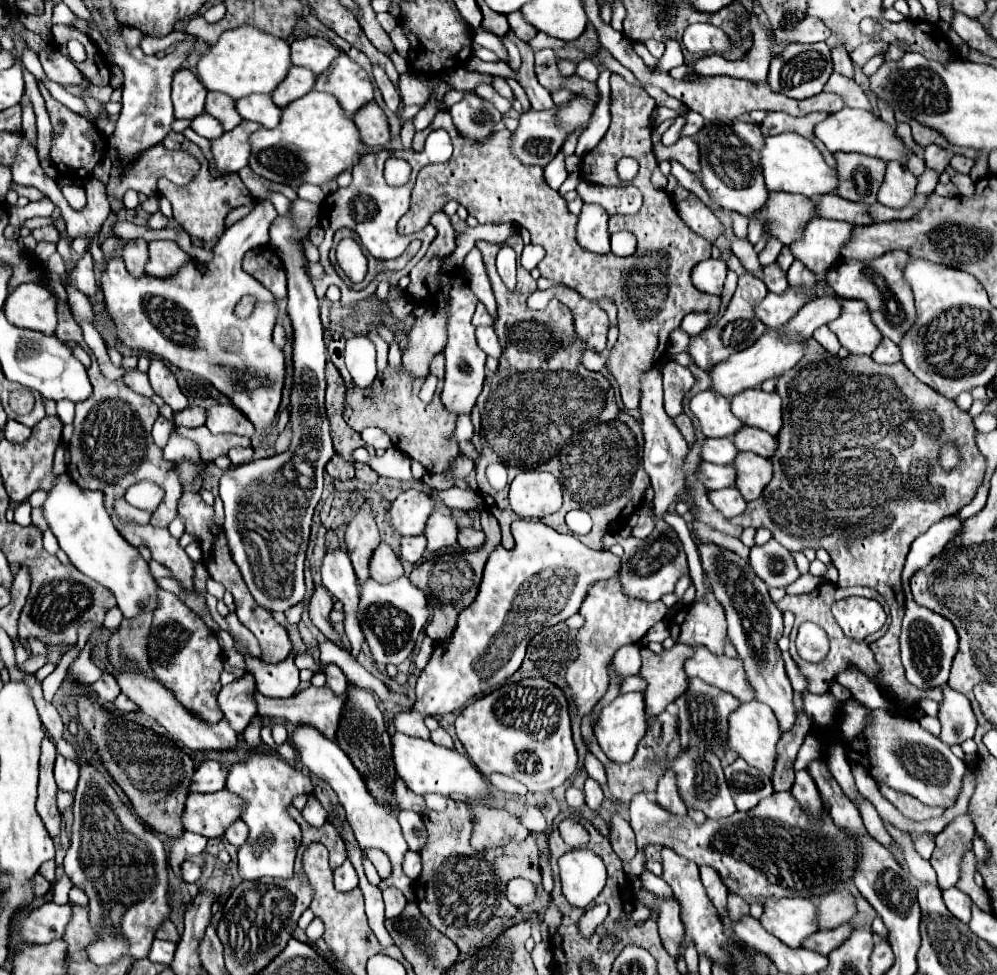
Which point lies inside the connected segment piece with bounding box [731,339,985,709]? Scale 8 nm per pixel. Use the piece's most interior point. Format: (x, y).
(864, 438)

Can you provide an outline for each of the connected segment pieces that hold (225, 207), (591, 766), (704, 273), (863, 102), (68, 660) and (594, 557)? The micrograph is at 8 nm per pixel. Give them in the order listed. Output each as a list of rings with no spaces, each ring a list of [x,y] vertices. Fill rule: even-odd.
[[[171,133],[167,135],[167,139],[163,139],[163,145],[167,149],[183,149],[183,151],[189,151],[191,155],[195,155],[201,163],[201,171],[199,175],[195,177],[195,183],[189,183],[185,187],[179,187],[175,183],[171,183],[169,179],[161,177],[159,179],[159,193],[165,195],[171,205],[173,205],[173,217],[175,221],[191,235],[191,239],[199,239],[199,241],[211,241],[215,243],[219,239],[219,233],[225,231],[225,217],[231,209],[235,207],[241,207],[241,205],[255,205],[257,199],[251,195],[251,191],[247,189],[247,185],[241,181],[241,177],[237,173],[231,173],[227,177],[221,177],[221,179],[213,179],[207,171],[207,159],[203,157],[201,149],[191,143],[183,133]]]
[[[589,753],[589,755],[585,757],[585,769],[587,769],[589,777],[593,777],[595,781],[599,781],[601,785],[605,785],[605,783],[607,783],[605,767],[603,767],[603,763],[601,763],[593,753]]]
[[[707,259],[695,265],[693,273],[693,285],[709,295],[721,295],[723,285],[727,277],[727,264],[717,259]]]
[[[833,73],[825,85],[823,91],[829,93],[837,93],[839,97],[843,97],[847,107],[859,107],[859,109],[871,109],[867,95],[863,93],[863,89],[849,77],[843,77],[839,73]]]
[[[76,645],[74,648],[67,651],[62,656],[62,659],[58,663],[56,669],[42,681],[41,687],[43,696],[47,702],[52,701],[55,693],[66,676],[69,665],[73,662],[74,658],[79,655],[80,649],[81,648],[78,648]]]
[[[525,519],[515,521],[513,537],[515,537],[515,547],[511,551],[499,545],[489,555],[479,585],[479,593],[475,601],[459,613],[459,621],[451,637],[435,641],[433,655],[417,679],[417,703],[407,713],[399,713],[393,721],[399,733],[430,739],[430,730],[424,723],[425,717],[437,715],[441,711],[455,711],[463,707],[471,697],[483,691],[491,693],[495,687],[503,685],[521,667],[527,643],[537,633],[541,633],[549,625],[557,625],[559,621],[565,621],[567,617],[575,615],[583,603],[583,595],[587,595],[589,583],[615,577],[619,575],[621,569],[621,559],[615,557],[611,551],[589,549],[577,537],[561,535],[539,521],[525,521]]]

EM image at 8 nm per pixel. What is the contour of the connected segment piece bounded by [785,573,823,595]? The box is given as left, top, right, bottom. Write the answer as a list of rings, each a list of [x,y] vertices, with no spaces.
[[[801,575],[795,583],[791,583],[791,587],[787,587],[785,591],[791,593],[791,595],[801,595],[801,593],[811,593],[823,579],[819,577],[813,577],[813,575]]]

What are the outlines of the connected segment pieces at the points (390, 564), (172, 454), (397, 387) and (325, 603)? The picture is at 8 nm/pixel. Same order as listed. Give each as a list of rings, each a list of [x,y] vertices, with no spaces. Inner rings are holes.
[[[385,543],[377,547],[373,559],[371,559],[371,577],[379,583],[391,583],[399,577],[403,577],[403,565],[397,555],[393,555],[393,549]]]
[[[175,427],[171,431],[167,447],[165,447],[164,459],[173,463],[177,463],[177,461],[189,461],[193,465],[203,463],[197,443],[191,441],[191,439],[185,439],[181,435],[177,435]]]
[[[443,353],[435,355],[431,365],[429,365],[429,373],[437,375],[439,379],[439,387],[433,395],[431,403],[423,403],[419,399],[419,389],[423,385],[423,377],[411,379],[411,375],[403,369],[403,365],[399,367],[399,371],[393,371],[391,367],[387,367],[385,371],[381,371],[373,385],[359,389],[359,387],[351,387],[347,389],[347,405],[345,405],[345,421],[351,429],[355,431],[363,431],[367,427],[379,427],[383,429],[393,445],[397,449],[401,449],[403,453],[407,453],[411,459],[419,461],[429,473],[443,473],[449,469],[451,459],[459,453],[457,443],[451,443],[449,435],[455,429],[455,415],[451,415],[451,411],[447,411],[439,399],[441,389],[443,389]]]
[[[315,587],[313,599],[311,599],[311,603],[309,603],[309,617],[311,617],[313,625],[315,625],[329,641],[333,641],[335,645],[343,647],[341,635],[335,631],[335,627],[333,627],[331,621],[329,621],[331,609],[333,609],[333,599],[331,599],[331,595],[327,593],[327,589]]]

